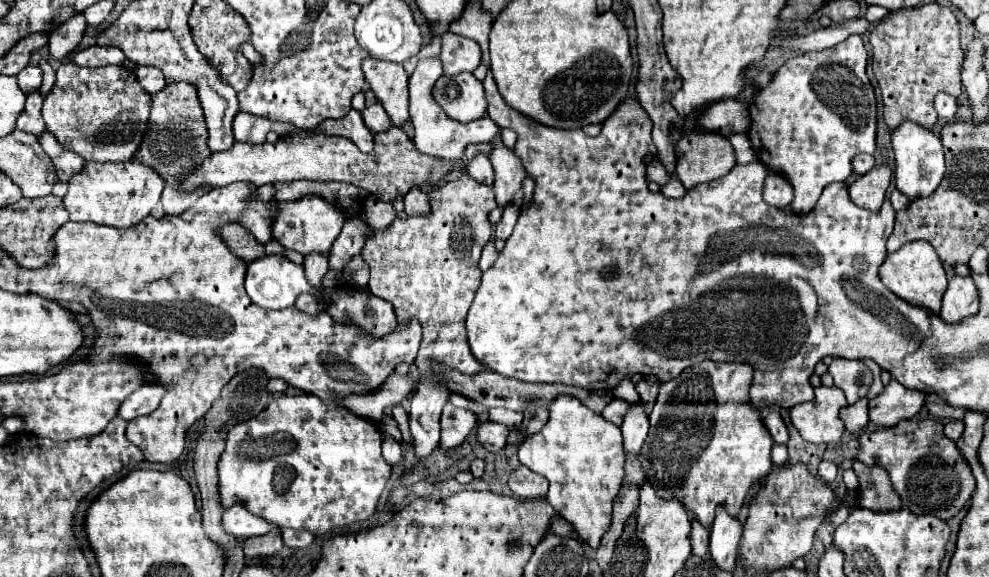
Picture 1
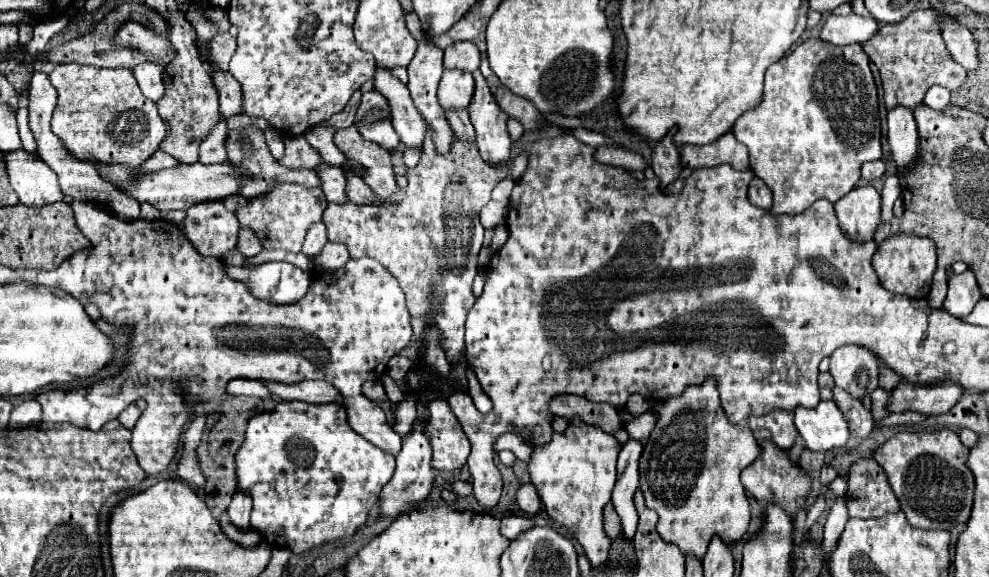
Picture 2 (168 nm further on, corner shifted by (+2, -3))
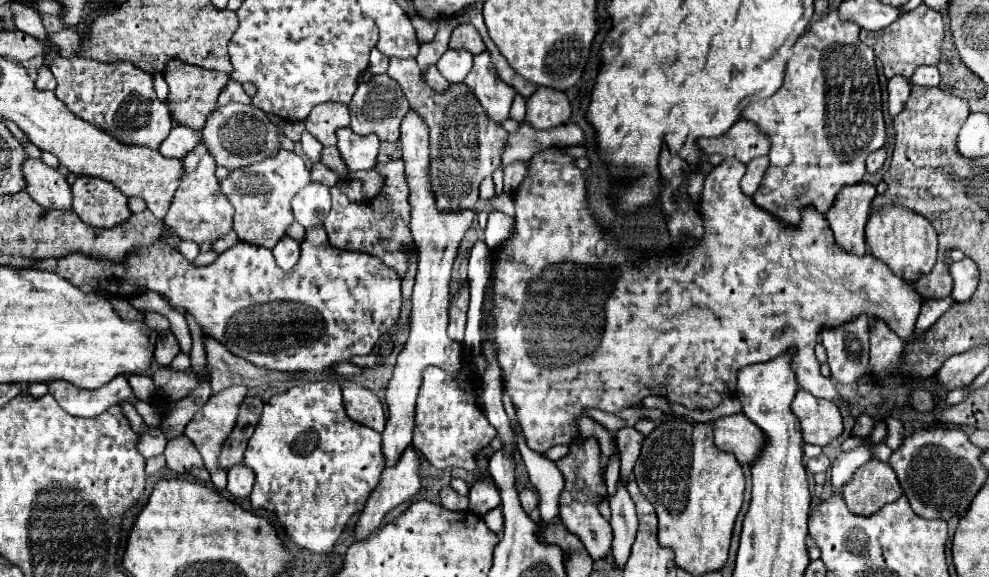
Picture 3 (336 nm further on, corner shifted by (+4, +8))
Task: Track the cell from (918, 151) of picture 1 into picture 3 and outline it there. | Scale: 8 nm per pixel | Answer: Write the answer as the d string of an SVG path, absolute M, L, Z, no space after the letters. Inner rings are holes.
M894 76L888 80L888 112L892 118L896 118L910 96L910 82L902 80L902 76Z

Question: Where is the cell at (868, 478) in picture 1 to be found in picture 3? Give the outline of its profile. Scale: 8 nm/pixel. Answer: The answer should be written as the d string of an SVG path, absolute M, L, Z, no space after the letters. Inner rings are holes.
M872 458L854 472L852 480L844 486L844 502L854 514L870 516L884 504L902 496L898 478L890 464Z

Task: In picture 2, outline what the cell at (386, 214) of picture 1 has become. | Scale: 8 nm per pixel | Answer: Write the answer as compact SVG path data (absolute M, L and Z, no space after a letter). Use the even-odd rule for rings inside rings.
M344 167L344 175L346 175L346 181L348 181L346 199L352 201L352 203L360 203L360 205L372 203L374 193L370 191L370 187L358 175L354 175L354 171L348 171L346 167Z

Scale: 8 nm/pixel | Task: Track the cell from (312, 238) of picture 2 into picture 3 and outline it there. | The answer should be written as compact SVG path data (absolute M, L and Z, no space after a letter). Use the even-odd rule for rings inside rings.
M310 184L310 188L302 188L302 192L298 192L298 196L294 198L294 218L306 230L322 226L324 220L326 220L326 216L328 216L328 212L330 212L330 188L328 186Z

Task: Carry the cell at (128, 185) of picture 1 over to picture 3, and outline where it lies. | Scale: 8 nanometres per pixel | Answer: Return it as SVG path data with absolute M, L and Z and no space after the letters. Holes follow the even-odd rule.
M174 126L168 138L160 144L160 154L166 158L184 158L194 144L200 142L200 134L186 126Z

